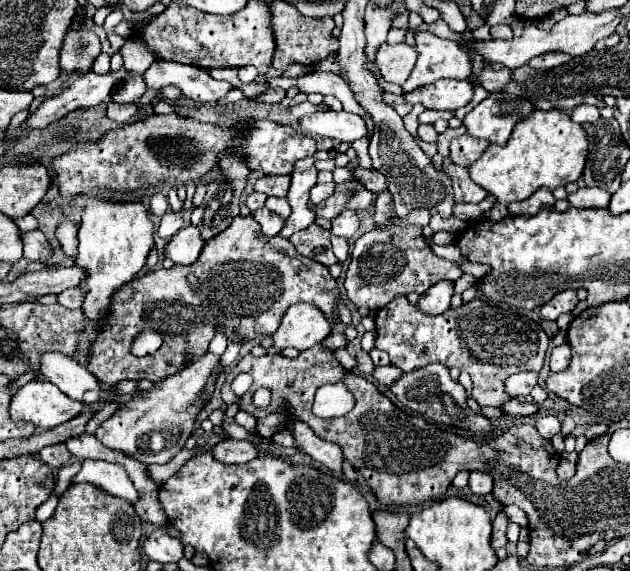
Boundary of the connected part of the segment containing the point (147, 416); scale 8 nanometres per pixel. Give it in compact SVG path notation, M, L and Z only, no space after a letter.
M204 354L202 358L192 360L192 364L188 364L182 372L166 378L148 392L134 396L128 404L124 404L98 426L96 438L104 446L122 450L144 464L166 464L184 448L184 442L190 438L194 418L202 412L204 406L200 402L200 392L210 374L216 372L218 360L220 358L214 354Z

